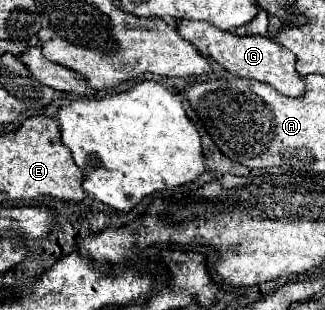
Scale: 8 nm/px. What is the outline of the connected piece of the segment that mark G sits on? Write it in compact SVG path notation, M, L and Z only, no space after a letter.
M180 20L178 22L178 34L182 34L186 40L190 40L202 56L218 62L228 72L242 76L242 78L254 78L258 82L270 84L274 90L278 90L284 96L302 96L304 92L304 80L298 78L294 70L294 54L278 44L274 44L268 36L236 36L232 32L222 32L206 22L194 22L194 20Z

